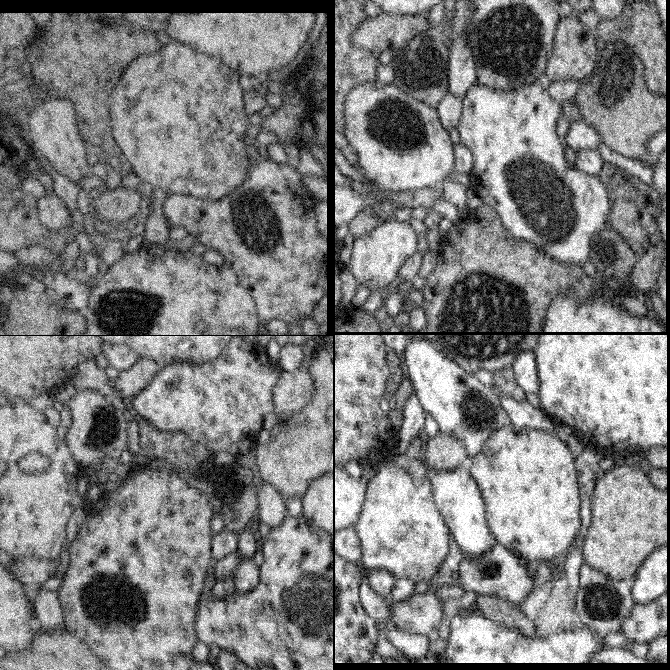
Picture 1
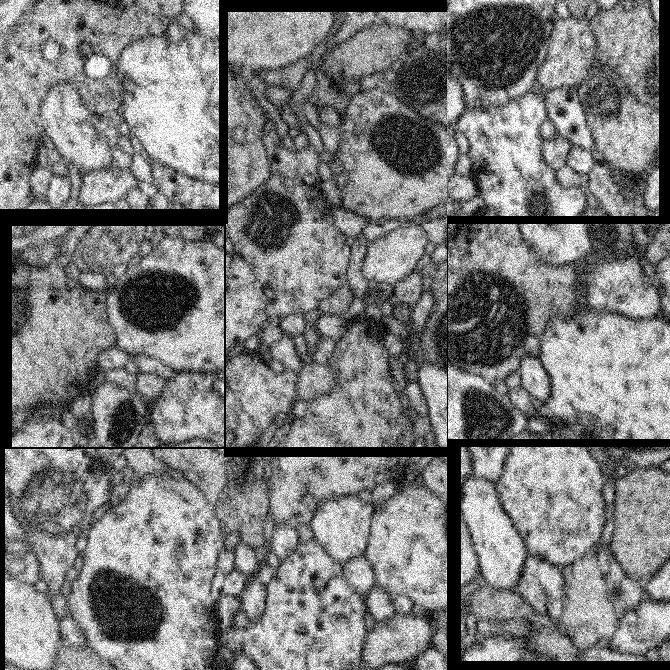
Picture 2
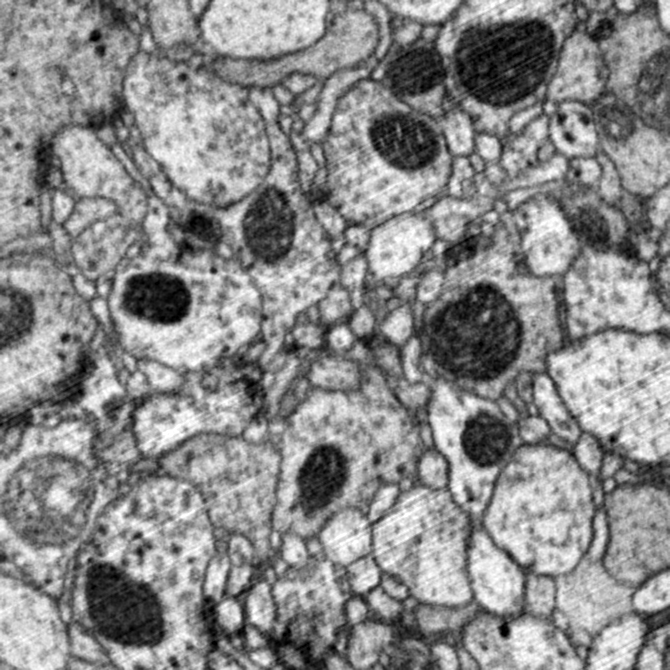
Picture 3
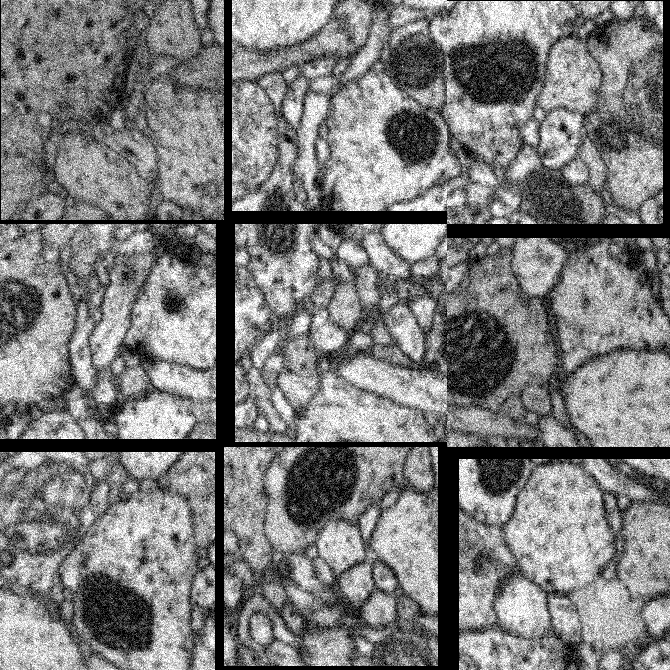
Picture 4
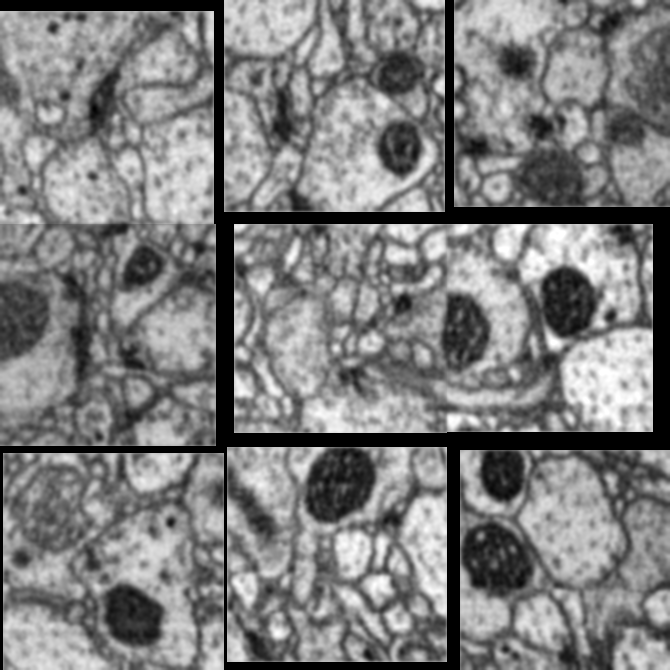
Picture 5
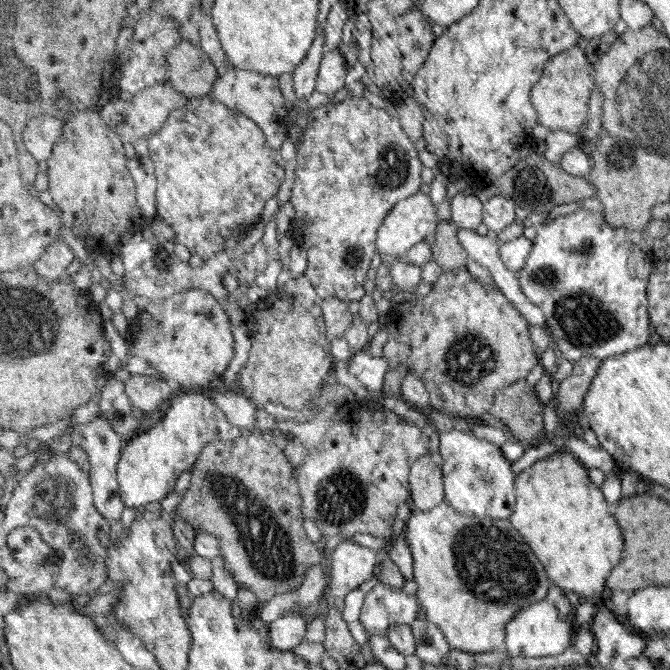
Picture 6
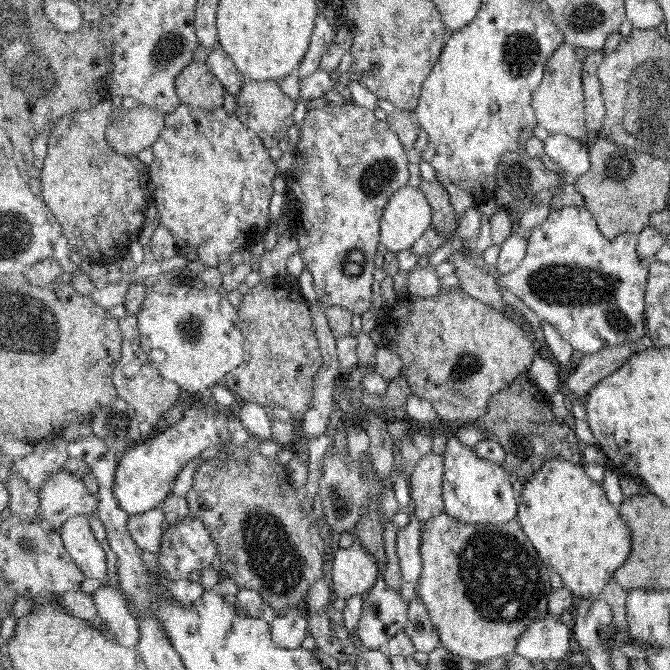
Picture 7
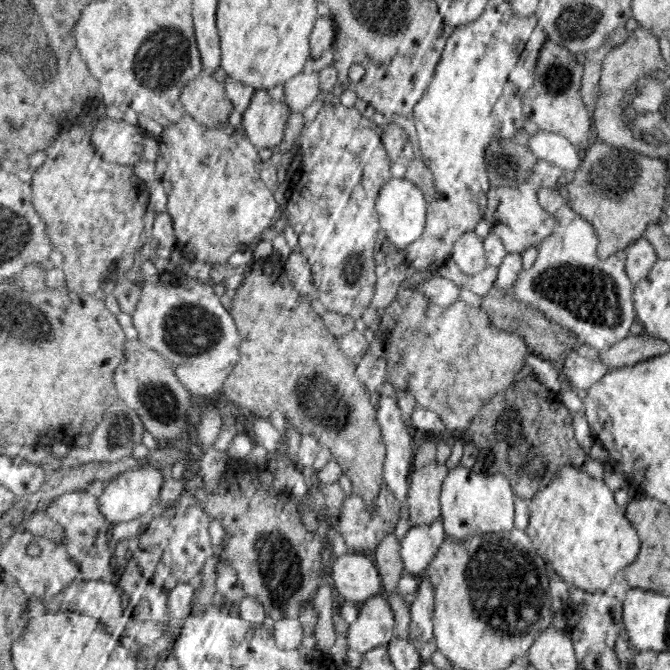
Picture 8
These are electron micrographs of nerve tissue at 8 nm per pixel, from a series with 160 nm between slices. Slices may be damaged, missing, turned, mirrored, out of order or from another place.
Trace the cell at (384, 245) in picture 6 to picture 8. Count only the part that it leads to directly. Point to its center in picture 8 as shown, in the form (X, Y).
(402, 206)

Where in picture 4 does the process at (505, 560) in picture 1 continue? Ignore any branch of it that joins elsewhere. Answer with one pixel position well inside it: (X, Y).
(567, 621)

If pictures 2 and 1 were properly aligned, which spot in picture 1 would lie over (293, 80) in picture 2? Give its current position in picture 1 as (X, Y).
(280, 82)

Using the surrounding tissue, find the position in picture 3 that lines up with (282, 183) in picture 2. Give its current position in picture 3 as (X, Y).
(278, 172)

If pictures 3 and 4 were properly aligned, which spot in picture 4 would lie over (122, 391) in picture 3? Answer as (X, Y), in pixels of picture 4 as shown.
(115, 383)

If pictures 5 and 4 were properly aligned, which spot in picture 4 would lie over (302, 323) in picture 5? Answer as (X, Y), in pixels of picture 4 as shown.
(303, 333)

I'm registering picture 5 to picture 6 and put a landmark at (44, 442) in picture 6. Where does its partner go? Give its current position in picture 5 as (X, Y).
(36, 441)

